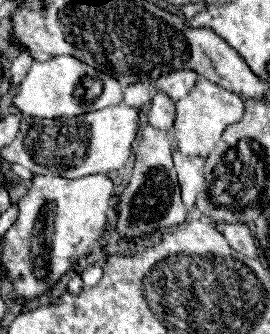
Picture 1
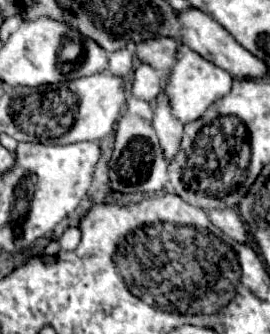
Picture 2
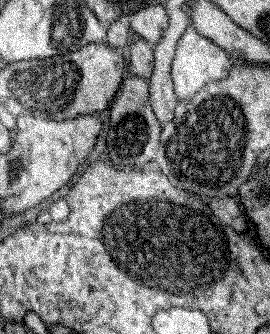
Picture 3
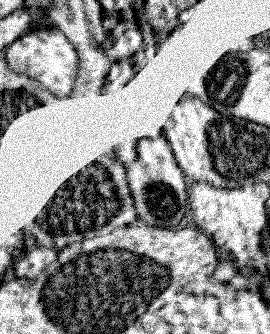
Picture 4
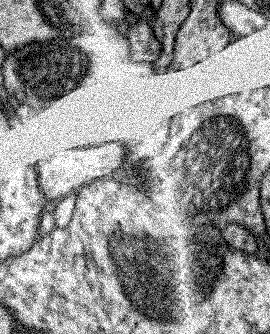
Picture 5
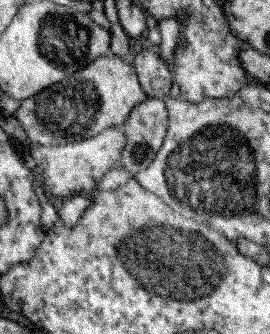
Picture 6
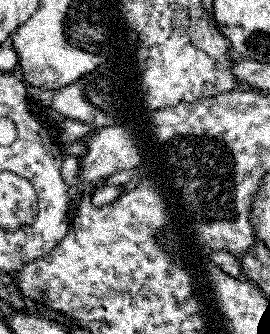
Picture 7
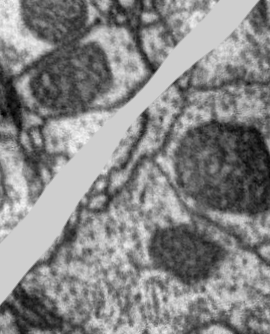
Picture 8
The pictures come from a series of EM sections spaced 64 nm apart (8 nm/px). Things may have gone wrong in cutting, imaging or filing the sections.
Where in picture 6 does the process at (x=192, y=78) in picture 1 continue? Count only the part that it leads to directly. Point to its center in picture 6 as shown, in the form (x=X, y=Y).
(x=132, y=17)

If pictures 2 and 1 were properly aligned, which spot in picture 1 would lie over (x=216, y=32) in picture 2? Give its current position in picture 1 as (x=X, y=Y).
(x=230, y=57)

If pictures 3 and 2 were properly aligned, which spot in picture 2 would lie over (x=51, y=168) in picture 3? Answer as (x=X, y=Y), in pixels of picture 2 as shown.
(x=59, y=193)

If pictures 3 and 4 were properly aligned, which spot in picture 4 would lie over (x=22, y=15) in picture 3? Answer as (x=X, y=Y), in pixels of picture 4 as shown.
(x=269, y=79)

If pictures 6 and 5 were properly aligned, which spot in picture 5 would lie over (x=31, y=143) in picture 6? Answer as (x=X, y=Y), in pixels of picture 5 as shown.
(x=22, y=108)

